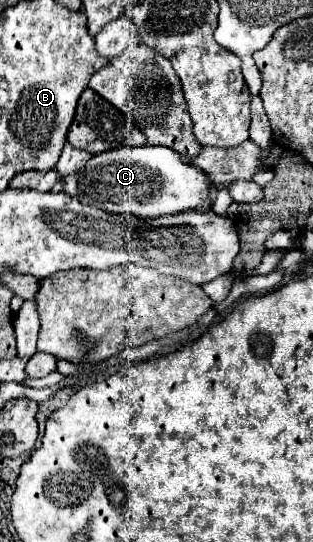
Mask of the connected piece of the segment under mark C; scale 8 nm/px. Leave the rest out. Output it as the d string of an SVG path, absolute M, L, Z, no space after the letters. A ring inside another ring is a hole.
M139 145L139 147L119 147L99 155L93 155L87 167L71 177L63 179L63 191L73 195L85 205L103 209L107 213L127 213L139 219L157 219L163 215L179 215L185 211L197 211L205 205L203 211L211 209L211 185L203 171L197 171L187 159L179 157L173 149L161 145Z

